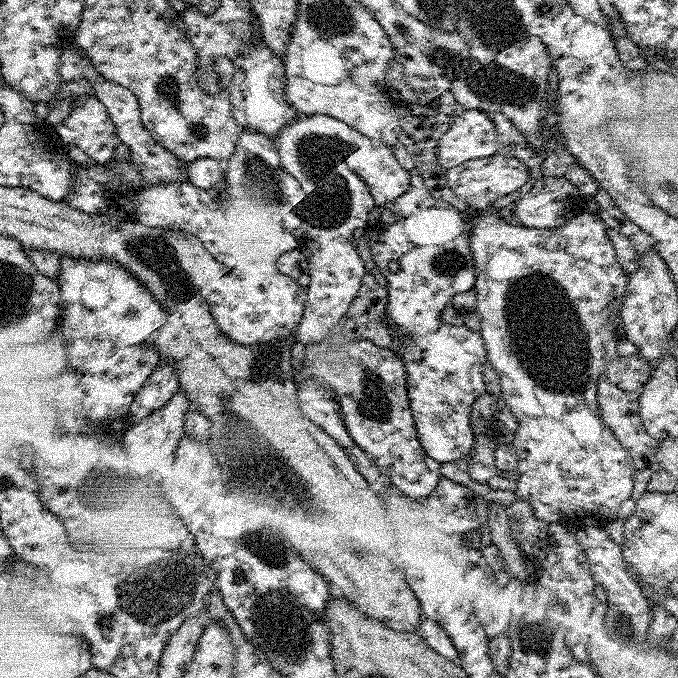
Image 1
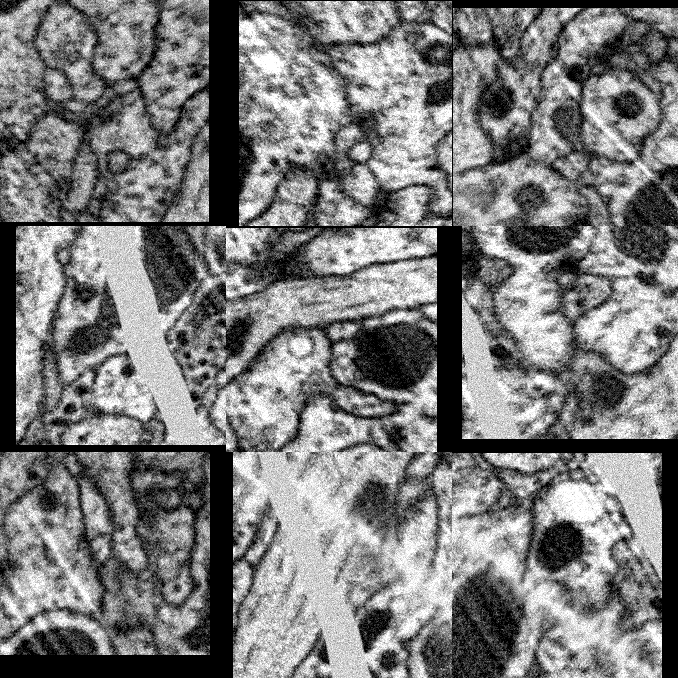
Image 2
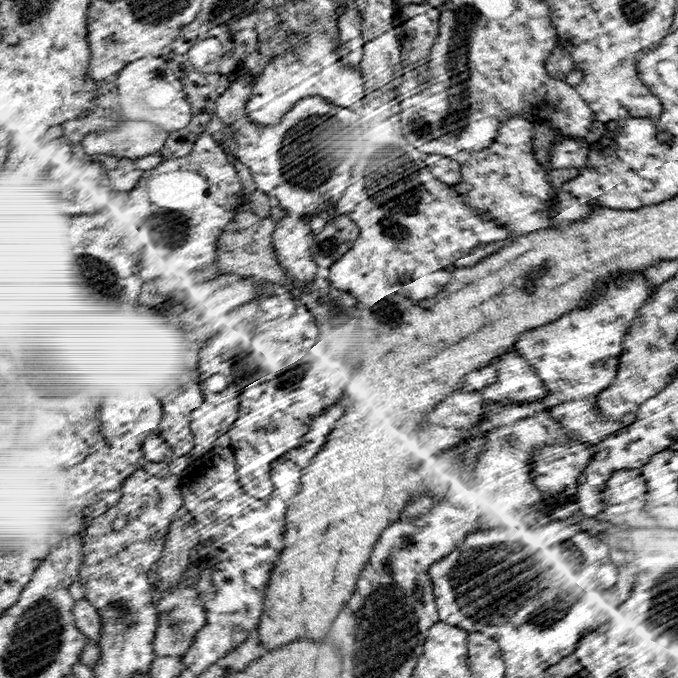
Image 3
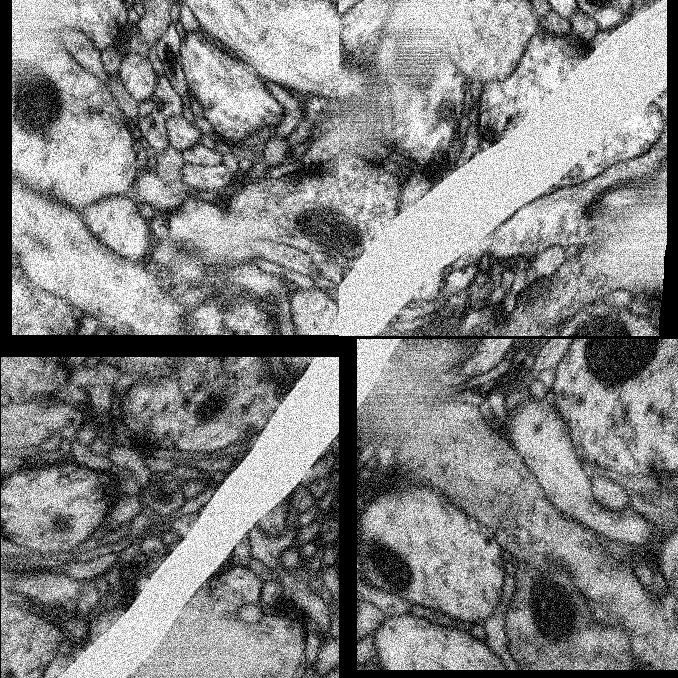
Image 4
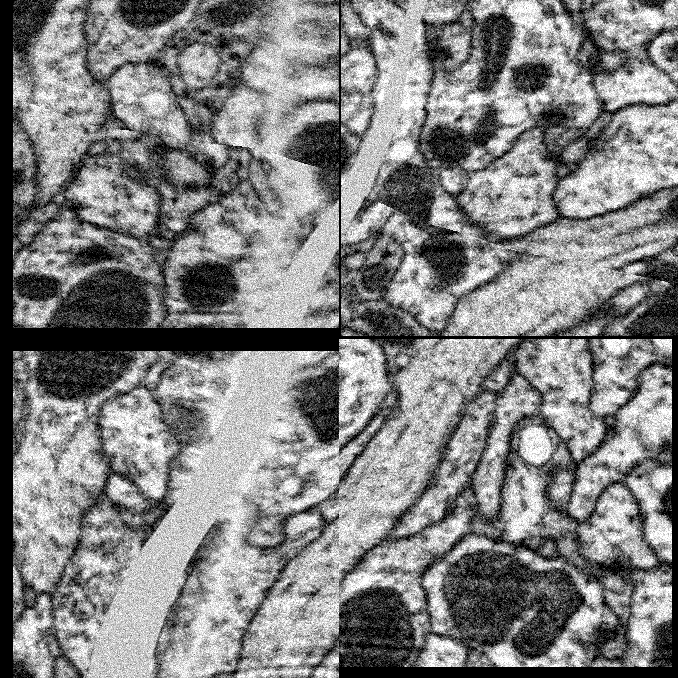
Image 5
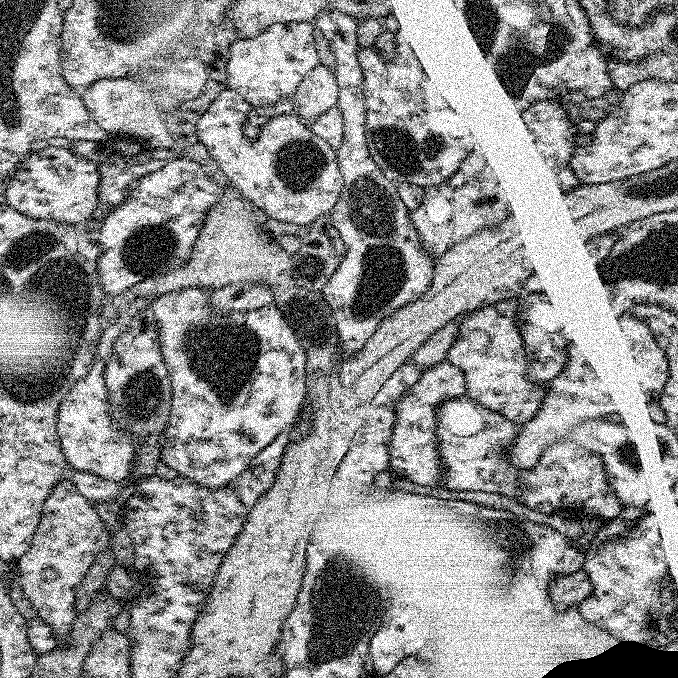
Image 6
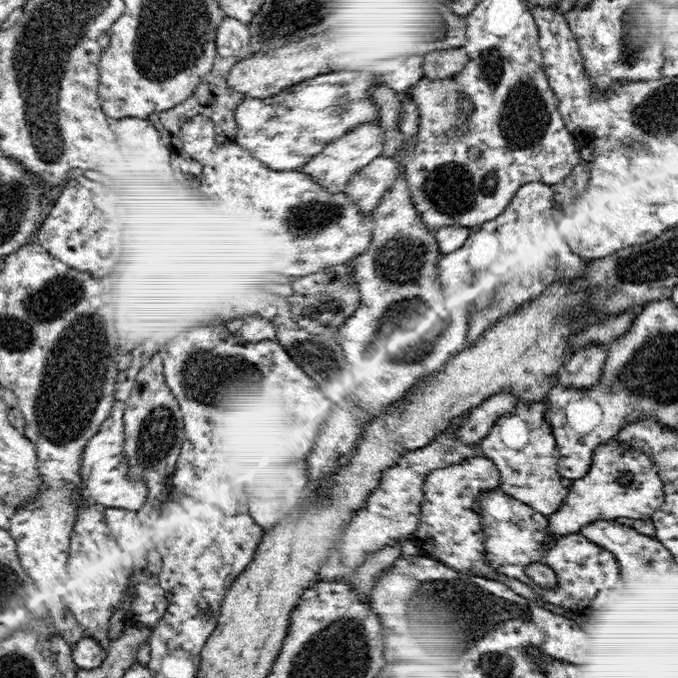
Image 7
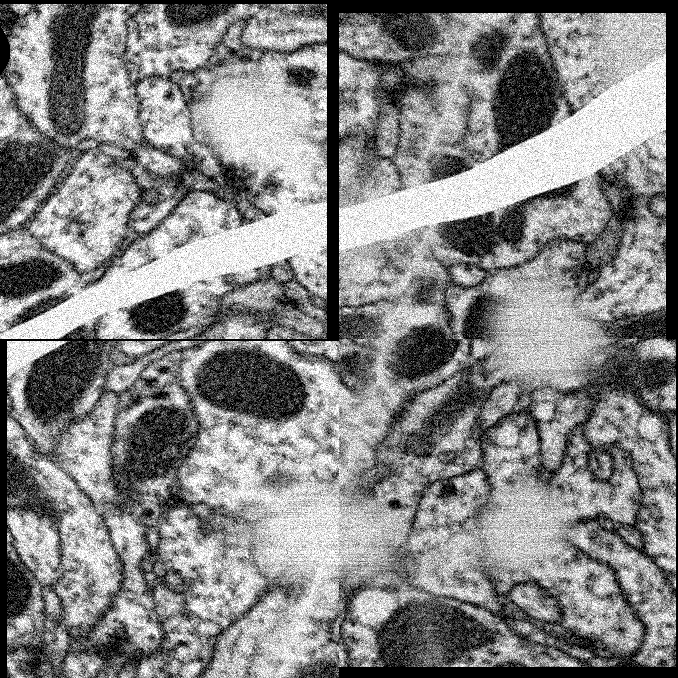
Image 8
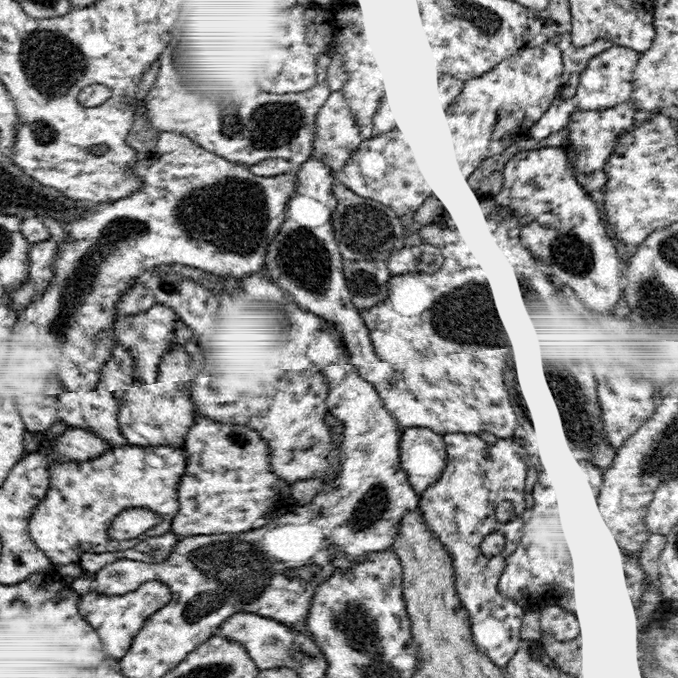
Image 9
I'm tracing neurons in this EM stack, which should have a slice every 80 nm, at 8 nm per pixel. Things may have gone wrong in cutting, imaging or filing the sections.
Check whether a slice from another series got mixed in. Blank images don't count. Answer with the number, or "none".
4

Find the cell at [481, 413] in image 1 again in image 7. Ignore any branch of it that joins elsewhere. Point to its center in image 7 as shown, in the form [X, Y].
[104, 468]

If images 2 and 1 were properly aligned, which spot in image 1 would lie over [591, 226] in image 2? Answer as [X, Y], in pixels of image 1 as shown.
[304, 184]

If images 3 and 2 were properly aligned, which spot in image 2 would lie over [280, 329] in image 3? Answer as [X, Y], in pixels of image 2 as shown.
[525, 389]

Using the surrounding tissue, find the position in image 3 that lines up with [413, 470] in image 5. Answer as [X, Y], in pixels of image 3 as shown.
[398, 460]

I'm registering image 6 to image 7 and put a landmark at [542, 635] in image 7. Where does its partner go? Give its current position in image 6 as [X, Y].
[531, 549]

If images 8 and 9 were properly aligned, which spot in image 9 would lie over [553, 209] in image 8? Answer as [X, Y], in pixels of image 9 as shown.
[195, 104]

